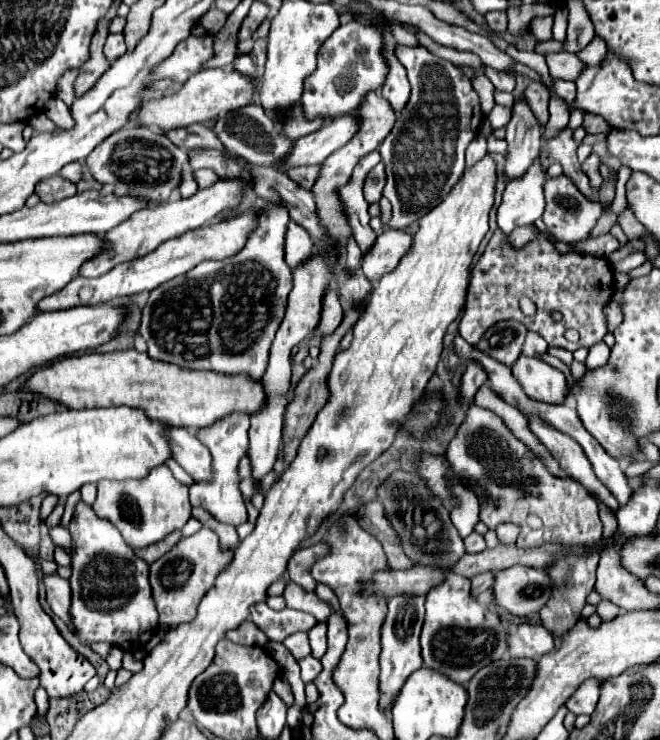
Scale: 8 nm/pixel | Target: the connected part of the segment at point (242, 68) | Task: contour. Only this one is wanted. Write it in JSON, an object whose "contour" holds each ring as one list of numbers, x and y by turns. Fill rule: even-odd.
{"contour":[[238,52,236,58,234,58,234,62,232,62,232,66,234,66,236,72,252,78,252,82,258,84,258,70,256,70,256,66,254,66,254,62,252,62,252,58,248,54]]}

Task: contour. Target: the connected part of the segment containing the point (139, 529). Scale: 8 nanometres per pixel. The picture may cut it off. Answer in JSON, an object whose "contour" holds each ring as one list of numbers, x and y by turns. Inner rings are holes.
{"contour":[[156,466,148,472,146,478,140,480,124,480,124,482,98,482,98,496,92,504,94,512,104,520,110,520,122,534,128,546,144,548,162,540,176,528,182,528,190,520,190,498,188,486,180,484,166,466]]}

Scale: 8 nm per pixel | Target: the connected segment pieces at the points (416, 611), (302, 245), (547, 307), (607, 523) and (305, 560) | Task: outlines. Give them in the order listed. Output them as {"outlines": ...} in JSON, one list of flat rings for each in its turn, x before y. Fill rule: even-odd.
{"outlines":[[[396,596,388,600,388,614,382,626,382,652,380,652,380,712,386,712,394,698,400,694,406,678,422,666,420,656,420,630,424,622,424,596]],[[296,222,288,224,286,232,286,264,290,270,296,270,304,260,310,260,314,252,312,238,306,228,302,228]],[[498,228,492,234,484,254,472,268,466,308,458,330,466,342,478,344,484,332,496,322,518,320,526,324,528,330,540,332,540,336,548,342,548,346,560,346,574,352,580,346,590,348,592,344,604,338,608,330,604,308,608,306,612,292,614,292,612,268,606,258,594,254,576,254,576,252,562,254,540,232,522,248,514,248,510,246,508,236],[522,296,528,296,538,306,534,316,522,314,518,306],[552,310,558,310,562,314,562,320,554,320,550,316],[568,328,580,332,578,344,568,342,564,338,564,332]],[[600,504,600,520,604,524,604,534,602,536,612,536,616,530,616,518,612,512,608,512,608,508,602,508]],[[316,544,310,548,302,548,298,550,292,560,288,562,288,576,292,582,300,584,304,590,312,592,316,588,314,578,310,576,310,568,314,566,314,562,318,562,322,556,326,556,330,550,328,544]]]}

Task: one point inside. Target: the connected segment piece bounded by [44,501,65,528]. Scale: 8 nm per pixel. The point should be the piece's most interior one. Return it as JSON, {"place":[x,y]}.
{"place":[54,519]}

